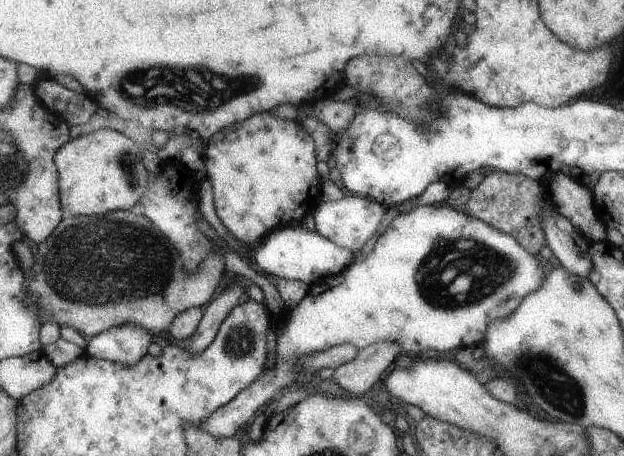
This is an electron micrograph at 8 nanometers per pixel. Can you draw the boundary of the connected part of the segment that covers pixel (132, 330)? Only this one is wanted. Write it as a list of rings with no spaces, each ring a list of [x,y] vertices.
[[[123,323],[88,338],[84,351],[97,360],[131,365],[147,354],[151,335],[135,323]]]

